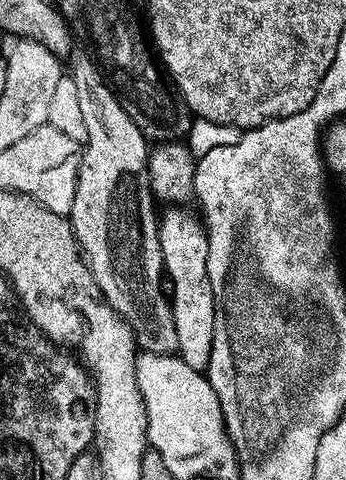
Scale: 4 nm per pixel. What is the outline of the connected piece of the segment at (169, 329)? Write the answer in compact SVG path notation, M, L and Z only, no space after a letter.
M95 62L74 64L70 76L76 83L78 105L82 109L88 134L80 156L80 172L70 216L80 253L106 302L132 327L137 346L149 354L173 354L177 350L178 333L174 333L174 317L169 296L165 288L164 291L160 288L160 279L162 283L166 272L160 248L157 204L154 202L152 185L148 182L149 140L144 138L138 125L134 125L126 109L122 109Z

